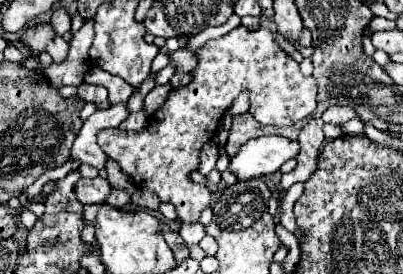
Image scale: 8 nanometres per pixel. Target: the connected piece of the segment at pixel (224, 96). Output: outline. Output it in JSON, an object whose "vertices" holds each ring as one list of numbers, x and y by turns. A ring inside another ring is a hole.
{"vertices":[[239,26,217,40,209,40,203,48,197,50,197,56,199,56,199,66,191,72,193,82,189,86,171,90,167,102,149,118,149,124,143,130,127,132,127,130,119,130,119,128,107,128,97,134,99,148,111,160,115,160,121,166,121,170,139,188,155,192,161,202,175,204,177,216,181,222,197,222,201,210,205,210,211,204,211,194,207,192,207,188,203,184,191,182,191,172,199,168,199,152,201,152,203,144,213,140,223,114,227,112,227,108,231,106,231,102,237,98,237,94,241,90,251,92,251,110,249,112,263,126,267,126,267,124,291,126,291,124,307,118,317,106,315,78,301,74,299,64,291,56,287,56,287,52,277,44,277,40,269,28,261,26,251,32,245,26]]}

